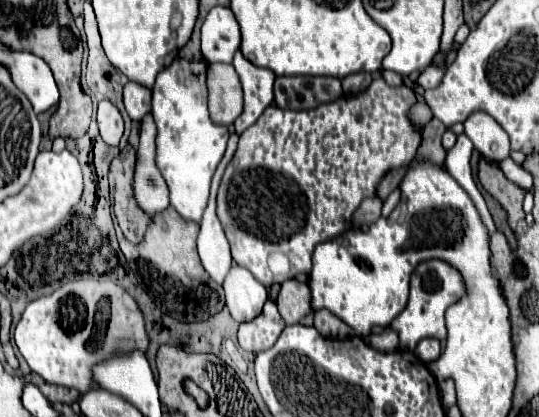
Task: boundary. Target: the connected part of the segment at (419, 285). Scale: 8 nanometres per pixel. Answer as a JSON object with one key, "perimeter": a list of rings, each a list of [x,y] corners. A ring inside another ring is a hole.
{"perimeter":[[[429,259],[429,261],[421,261],[413,275],[411,275],[411,293],[409,293],[409,303],[403,309],[403,313],[399,313],[393,323],[389,325],[389,329],[393,329],[399,335],[399,347],[401,349],[409,349],[415,351],[417,341],[425,339],[425,337],[433,337],[437,341],[445,341],[447,339],[447,329],[445,329],[445,311],[457,303],[461,297],[465,297],[467,289],[463,283],[461,273],[449,265],[447,261],[441,259]]]}

